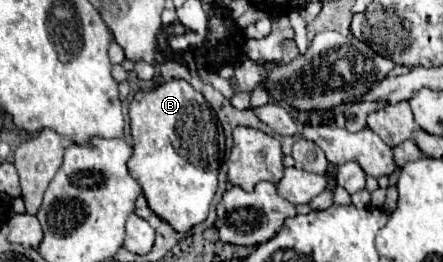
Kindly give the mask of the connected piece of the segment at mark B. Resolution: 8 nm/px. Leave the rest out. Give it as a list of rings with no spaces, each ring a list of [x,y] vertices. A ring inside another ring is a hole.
[[[181,78],[139,90],[129,106],[133,154],[129,172],[141,184],[149,208],[177,232],[189,232],[207,218],[217,190],[217,172],[225,136],[217,114],[201,92]]]

